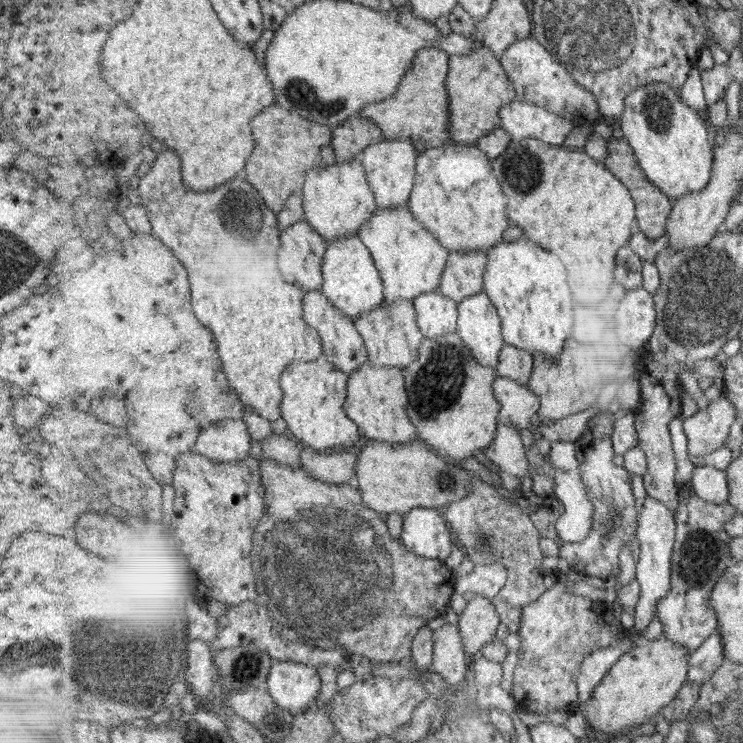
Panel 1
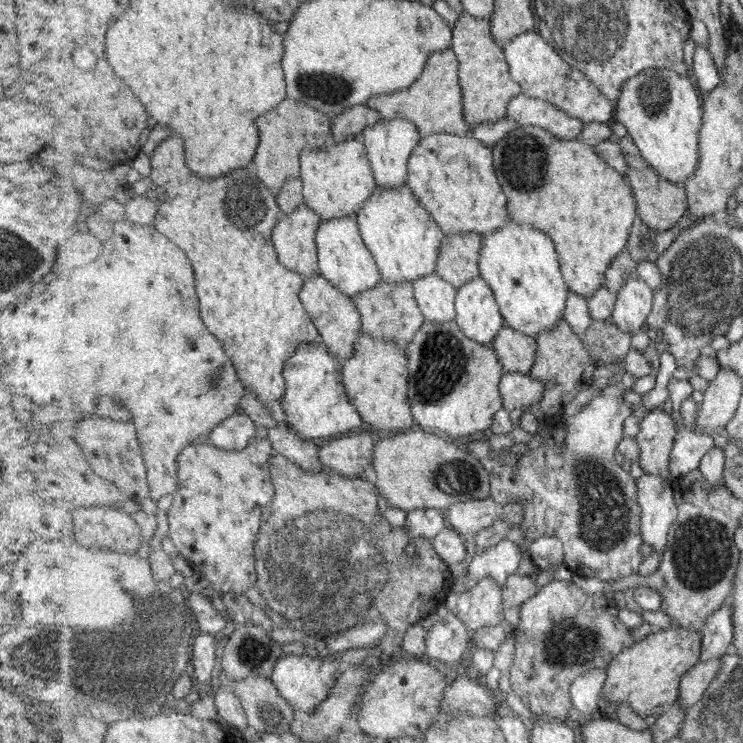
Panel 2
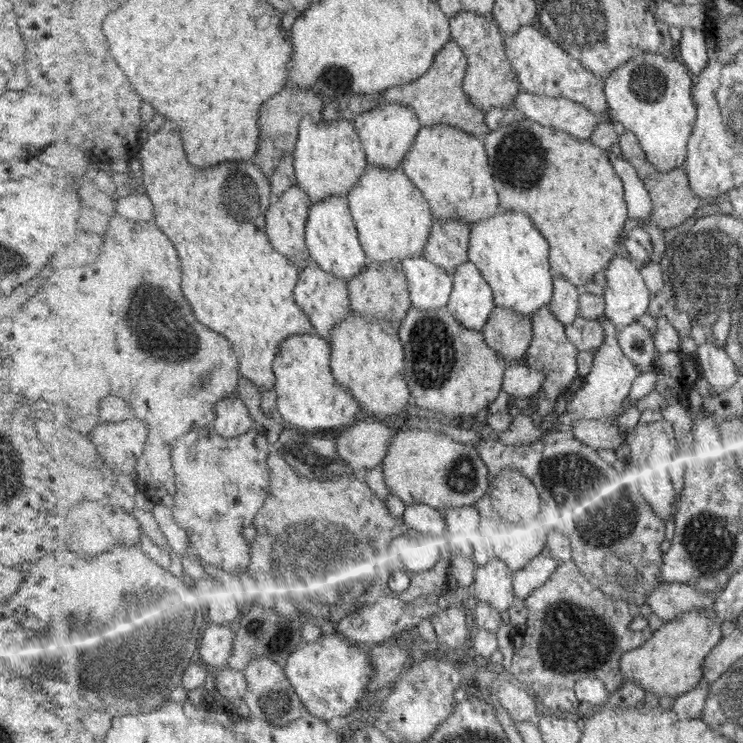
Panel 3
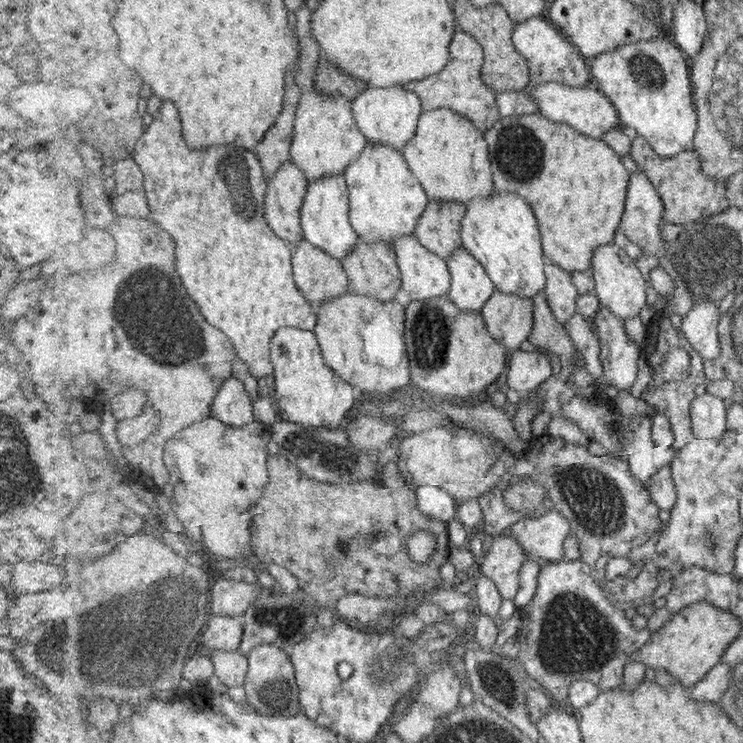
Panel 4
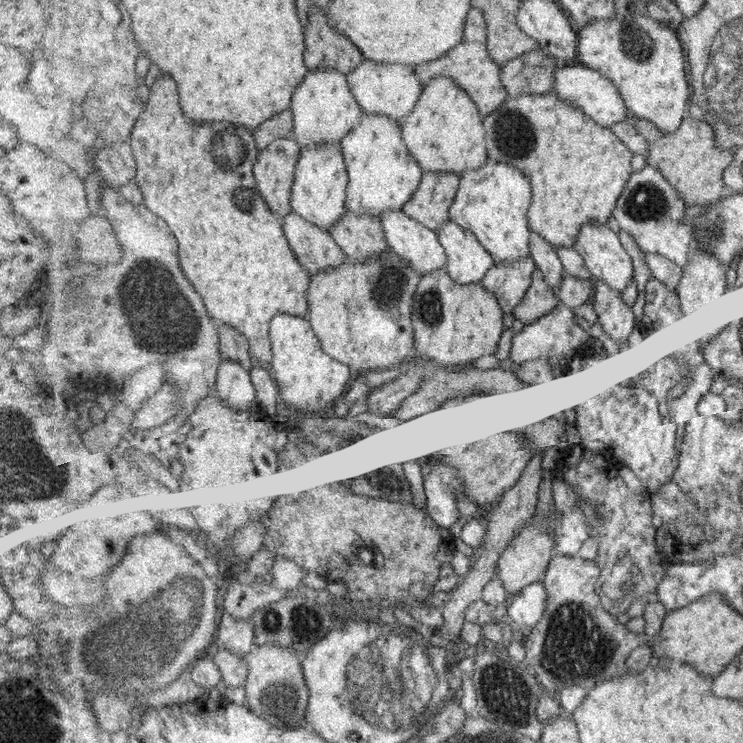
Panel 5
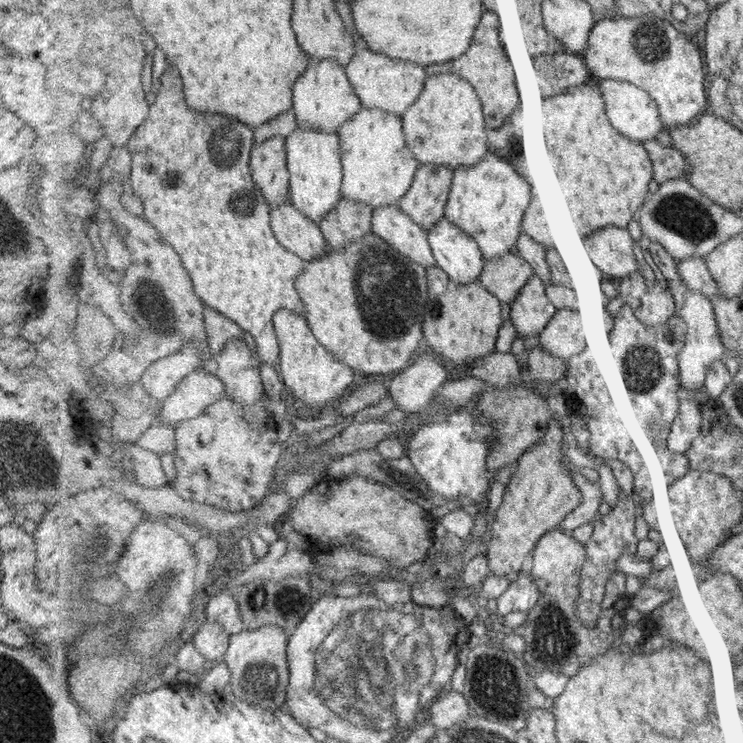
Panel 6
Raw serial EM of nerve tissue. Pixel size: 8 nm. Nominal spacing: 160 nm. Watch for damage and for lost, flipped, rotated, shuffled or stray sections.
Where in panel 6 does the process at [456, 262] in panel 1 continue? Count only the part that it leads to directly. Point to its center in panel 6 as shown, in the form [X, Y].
[428, 202]

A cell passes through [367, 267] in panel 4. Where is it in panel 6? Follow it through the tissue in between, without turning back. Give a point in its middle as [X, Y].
[351, 221]

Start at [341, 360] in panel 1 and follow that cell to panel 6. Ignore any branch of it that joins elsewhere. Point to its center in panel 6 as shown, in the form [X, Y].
[291, 226]

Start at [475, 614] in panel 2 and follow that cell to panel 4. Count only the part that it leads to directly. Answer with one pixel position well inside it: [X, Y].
[505, 558]

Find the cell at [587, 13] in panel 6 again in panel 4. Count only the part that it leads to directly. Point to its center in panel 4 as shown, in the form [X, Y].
[552, 58]

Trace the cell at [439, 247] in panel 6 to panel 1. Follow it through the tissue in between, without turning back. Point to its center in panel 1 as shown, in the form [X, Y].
[479, 325]

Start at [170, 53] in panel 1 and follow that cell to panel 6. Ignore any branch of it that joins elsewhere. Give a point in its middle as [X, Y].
[219, 1]

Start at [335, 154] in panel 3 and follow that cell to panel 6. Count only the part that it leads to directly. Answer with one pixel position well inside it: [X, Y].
[324, 100]

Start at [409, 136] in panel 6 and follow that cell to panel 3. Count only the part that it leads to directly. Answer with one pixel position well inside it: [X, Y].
[451, 167]

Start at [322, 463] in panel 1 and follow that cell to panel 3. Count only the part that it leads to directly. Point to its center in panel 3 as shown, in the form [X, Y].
[364, 446]

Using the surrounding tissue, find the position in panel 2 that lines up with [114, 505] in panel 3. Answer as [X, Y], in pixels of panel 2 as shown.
[120, 503]

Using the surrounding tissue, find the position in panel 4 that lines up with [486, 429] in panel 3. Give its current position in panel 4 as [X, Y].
[485, 429]

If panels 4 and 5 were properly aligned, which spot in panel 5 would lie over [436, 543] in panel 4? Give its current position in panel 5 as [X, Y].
[441, 560]

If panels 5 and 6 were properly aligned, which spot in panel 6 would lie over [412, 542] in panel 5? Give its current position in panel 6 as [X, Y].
[398, 528]

